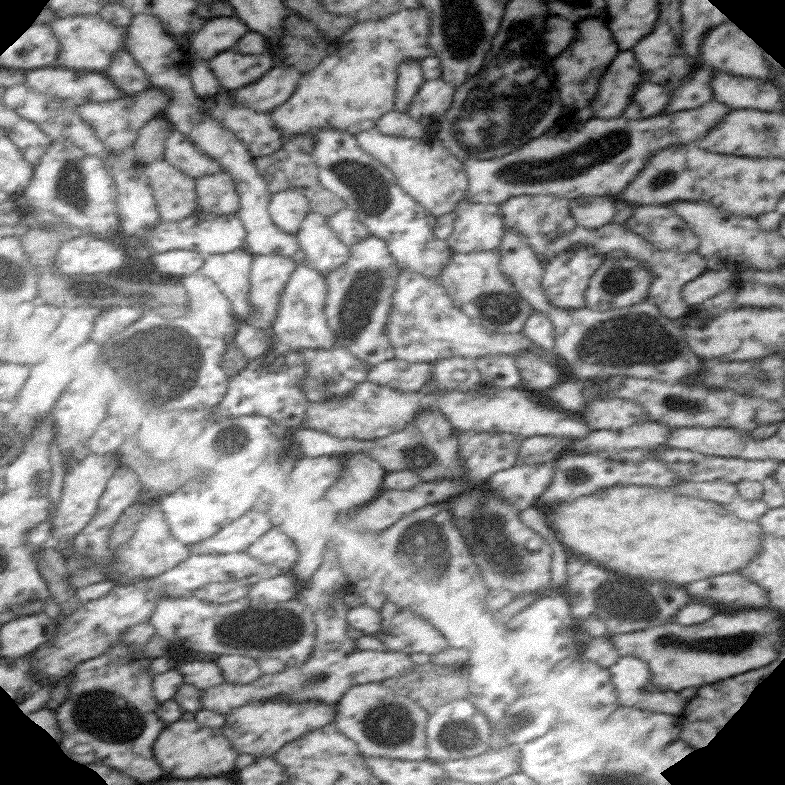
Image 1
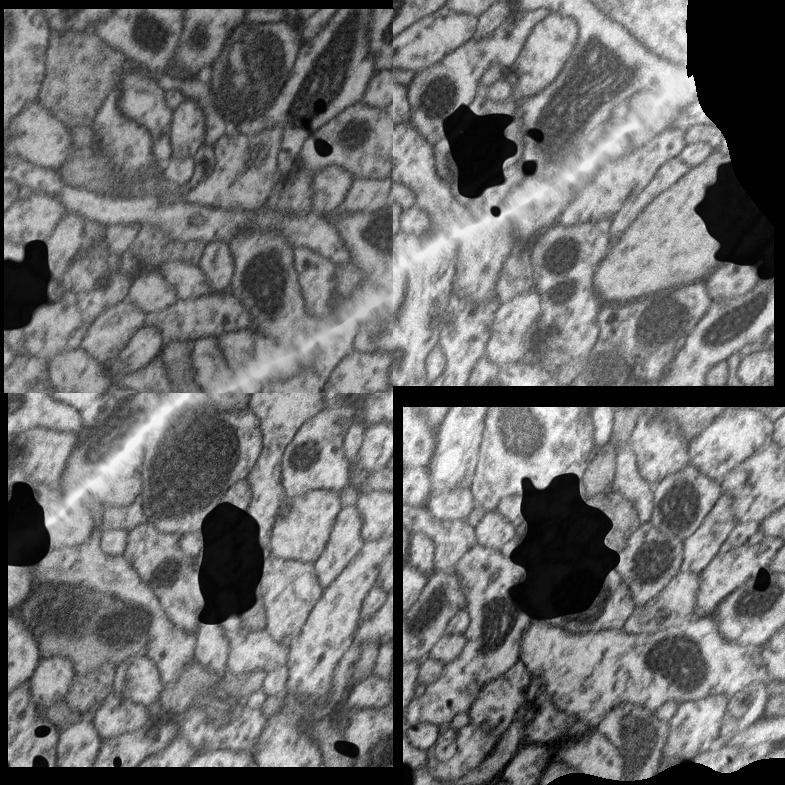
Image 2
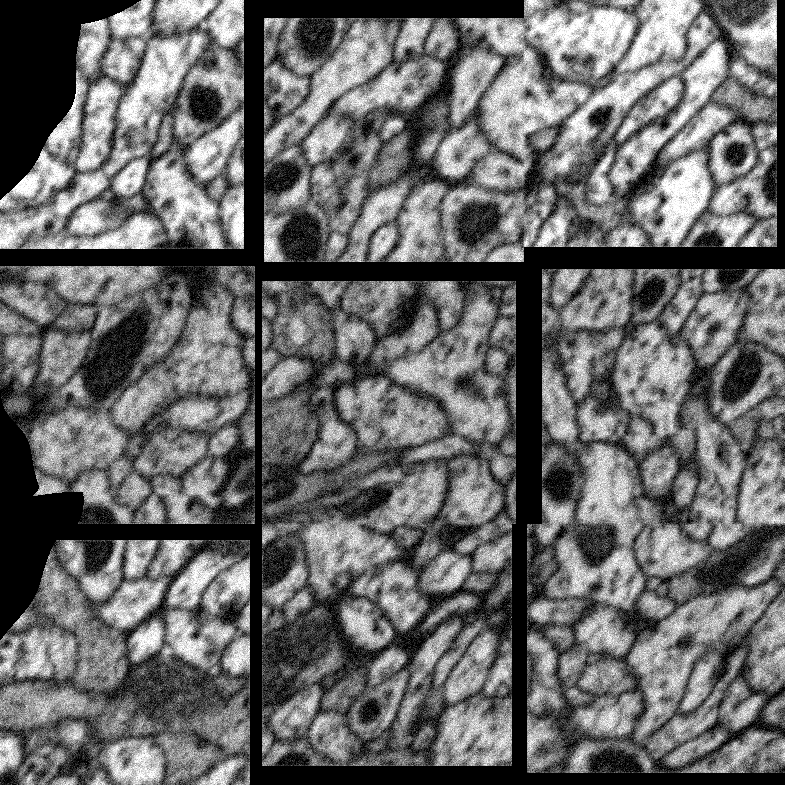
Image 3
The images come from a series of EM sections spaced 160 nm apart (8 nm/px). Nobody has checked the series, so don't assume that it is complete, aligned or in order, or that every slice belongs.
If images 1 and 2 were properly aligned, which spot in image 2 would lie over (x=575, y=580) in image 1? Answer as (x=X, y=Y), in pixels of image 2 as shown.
(x=629, y=334)

